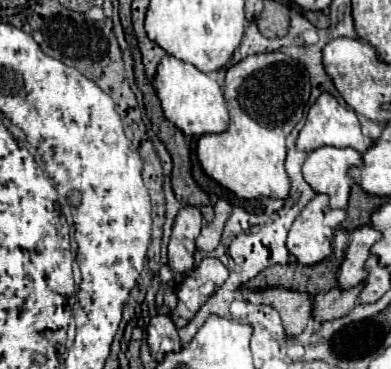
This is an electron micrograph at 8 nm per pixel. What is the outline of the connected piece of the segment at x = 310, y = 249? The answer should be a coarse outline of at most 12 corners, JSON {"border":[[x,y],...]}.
{"border":[[316,194],[288,232],[286,248],[304,266],[332,252],[324,222],[328,198]]}

